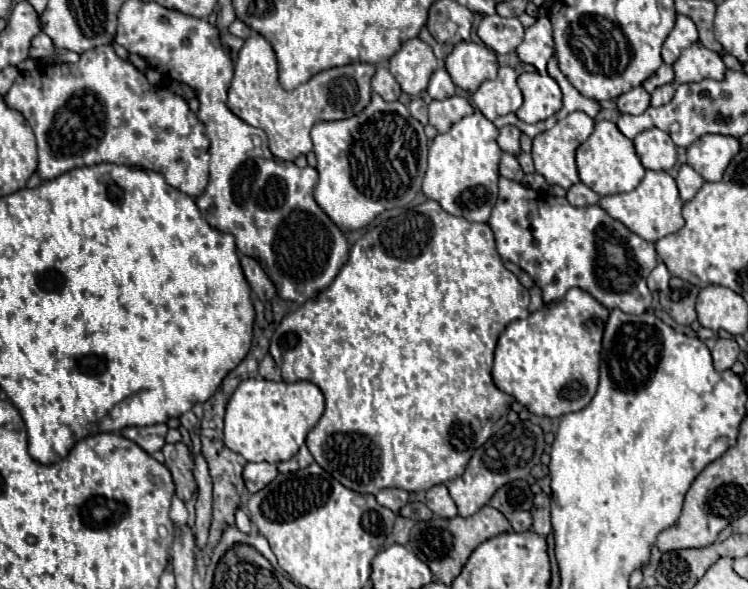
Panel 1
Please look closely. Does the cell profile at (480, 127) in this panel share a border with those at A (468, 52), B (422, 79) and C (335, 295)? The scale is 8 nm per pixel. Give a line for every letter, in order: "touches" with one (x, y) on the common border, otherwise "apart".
A: apart
B: apart
C: touches (454, 214)

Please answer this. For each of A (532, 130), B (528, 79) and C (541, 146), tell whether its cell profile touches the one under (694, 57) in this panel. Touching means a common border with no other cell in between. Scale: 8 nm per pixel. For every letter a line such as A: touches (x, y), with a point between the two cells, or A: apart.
A: apart
B: apart
C: apart

